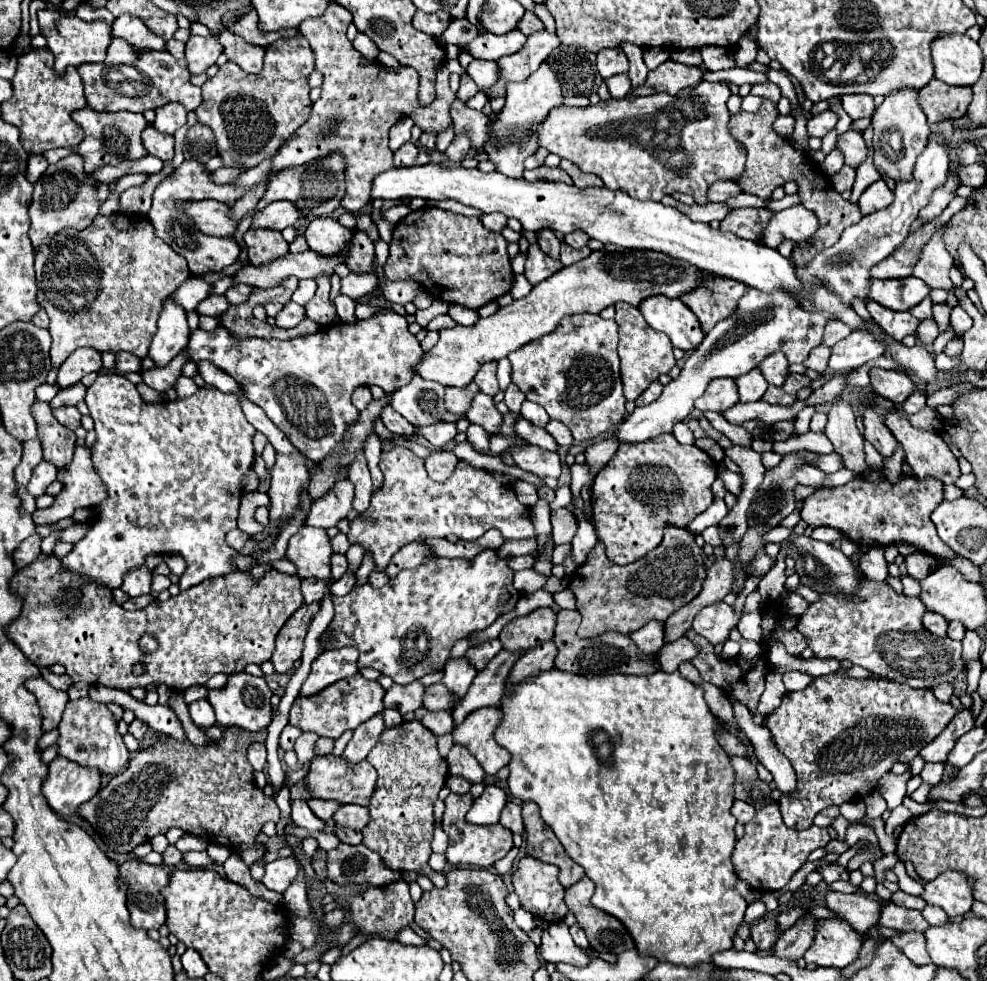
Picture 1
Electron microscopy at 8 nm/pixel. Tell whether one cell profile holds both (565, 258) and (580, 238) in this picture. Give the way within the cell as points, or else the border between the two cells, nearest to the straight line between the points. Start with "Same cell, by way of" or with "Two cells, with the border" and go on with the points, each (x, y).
Two cells, with the border (562, 240), (566, 242), (566, 244), (569, 244), (573, 249), (582, 249), (584, 246), (588, 245)

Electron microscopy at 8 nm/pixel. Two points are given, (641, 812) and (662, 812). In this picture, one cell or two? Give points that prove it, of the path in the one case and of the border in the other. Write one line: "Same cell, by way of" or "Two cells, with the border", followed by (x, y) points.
Same cell, by way of (651, 818)

